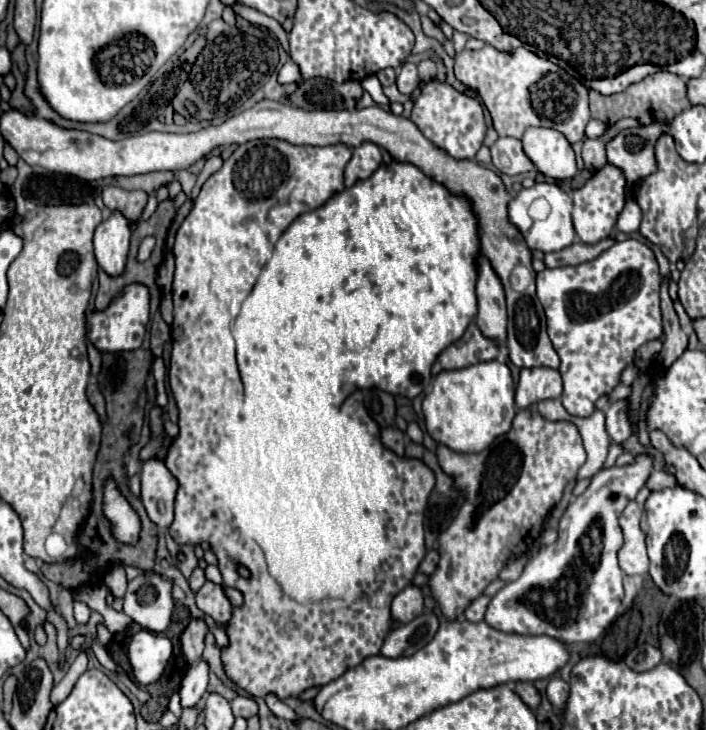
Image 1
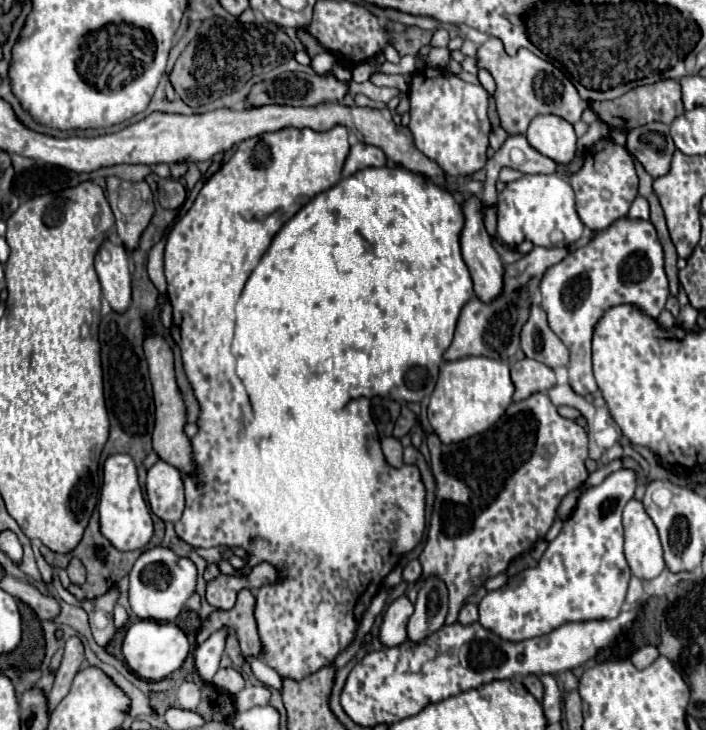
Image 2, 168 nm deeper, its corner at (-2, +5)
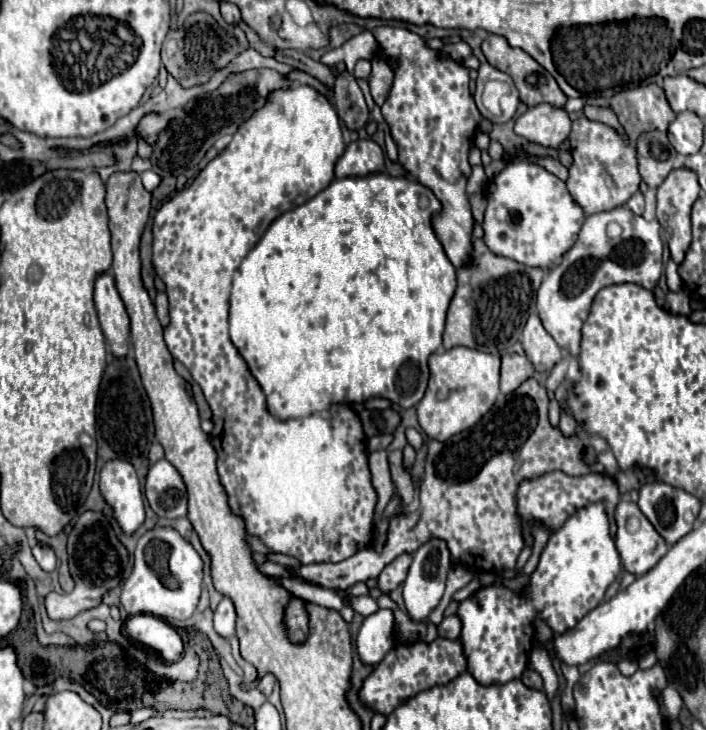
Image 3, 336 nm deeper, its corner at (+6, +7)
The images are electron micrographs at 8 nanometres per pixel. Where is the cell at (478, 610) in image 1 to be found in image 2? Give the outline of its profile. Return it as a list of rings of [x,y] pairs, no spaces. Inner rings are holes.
[[[465,604],[463,608],[461,608],[461,612],[459,612],[459,618],[457,618],[457,622],[459,624],[463,624],[463,626],[467,626],[467,624],[473,624],[473,622],[477,622],[477,606],[475,604]]]

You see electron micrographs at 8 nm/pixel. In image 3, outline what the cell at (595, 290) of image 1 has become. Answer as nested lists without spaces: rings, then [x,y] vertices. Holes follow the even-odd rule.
[[[625,206],[585,218],[577,242],[563,254],[561,264],[549,270],[537,292],[537,312],[545,330],[559,346],[567,348],[571,356],[579,356],[581,326],[589,314],[591,300],[601,288],[613,284],[637,284],[645,290],[655,290],[663,272],[663,244],[659,232],[661,226],[657,220],[645,220]]]

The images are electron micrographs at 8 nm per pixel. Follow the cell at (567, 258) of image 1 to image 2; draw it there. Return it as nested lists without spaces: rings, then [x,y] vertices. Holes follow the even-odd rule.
[[[535,246],[527,256],[517,260],[511,266],[505,266],[503,274],[503,292],[491,300],[481,302],[477,296],[473,296],[461,310],[455,338],[451,346],[445,352],[445,360],[459,360],[465,356],[487,356],[501,362],[509,362],[509,358],[519,350],[519,334],[523,328],[523,322],[529,318],[529,308],[533,304],[541,304],[541,292],[539,282],[547,268],[561,262],[567,256],[565,248],[541,248]],[[487,334],[487,344],[485,344]]]

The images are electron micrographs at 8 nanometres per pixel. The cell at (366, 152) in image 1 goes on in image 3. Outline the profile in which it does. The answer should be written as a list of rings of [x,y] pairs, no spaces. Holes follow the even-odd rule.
[[[355,140],[347,144],[343,156],[335,164],[335,176],[365,176],[385,168],[383,152],[373,140]]]

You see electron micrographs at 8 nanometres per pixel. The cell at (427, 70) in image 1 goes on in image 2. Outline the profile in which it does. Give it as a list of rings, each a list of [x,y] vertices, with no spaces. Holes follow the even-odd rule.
[[[431,48],[429,56],[427,56],[427,64],[431,68],[445,68],[449,60],[449,50],[447,48]]]

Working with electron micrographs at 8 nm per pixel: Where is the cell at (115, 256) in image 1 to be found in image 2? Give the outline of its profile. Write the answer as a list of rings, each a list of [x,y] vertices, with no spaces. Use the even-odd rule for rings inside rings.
[[[111,240],[103,242],[97,258],[95,258],[95,270],[101,282],[103,298],[109,302],[111,310],[117,314],[123,314],[129,308],[131,302],[131,272],[129,272],[129,254],[121,244],[113,244]]]

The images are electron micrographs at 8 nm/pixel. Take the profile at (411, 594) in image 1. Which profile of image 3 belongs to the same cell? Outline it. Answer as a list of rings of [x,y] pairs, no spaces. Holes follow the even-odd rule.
[[[379,608],[367,616],[359,628],[357,652],[365,664],[379,664],[395,644],[395,616],[387,608]]]

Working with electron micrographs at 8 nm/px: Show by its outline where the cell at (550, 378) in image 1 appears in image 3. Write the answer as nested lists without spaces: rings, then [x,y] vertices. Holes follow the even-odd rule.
[[[505,354],[503,364],[501,364],[501,392],[509,394],[517,390],[533,374],[535,374],[535,368],[527,356]]]

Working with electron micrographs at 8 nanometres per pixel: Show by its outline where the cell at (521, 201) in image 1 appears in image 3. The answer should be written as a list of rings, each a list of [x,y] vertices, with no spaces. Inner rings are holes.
[[[513,162],[487,186],[483,240],[493,254],[513,258],[521,264],[551,268],[575,244],[583,220],[585,214],[573,202],[563,180],[535,164]]]

